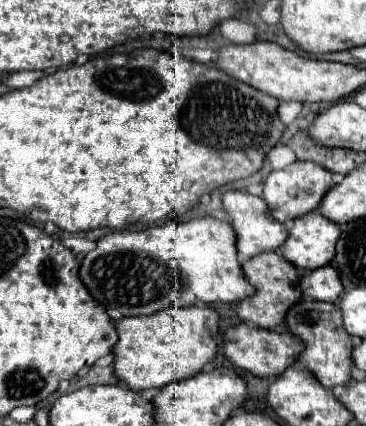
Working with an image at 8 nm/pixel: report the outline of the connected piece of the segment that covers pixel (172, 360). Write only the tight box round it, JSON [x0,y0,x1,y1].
[113,306,219,392]

